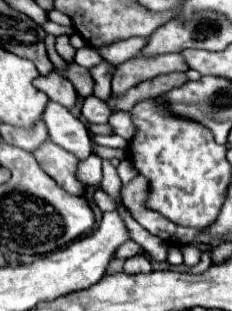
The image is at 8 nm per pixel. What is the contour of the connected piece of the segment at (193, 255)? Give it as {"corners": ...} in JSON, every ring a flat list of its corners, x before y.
{"corners":[[189,244,189,246,183,246,181,252,183,252,183,258,185,258,185,264,187,264,187,266,195,266,195,264,199,262,201,254,203,254,203,250,199,250,199,248,191,246,191,244]]}

